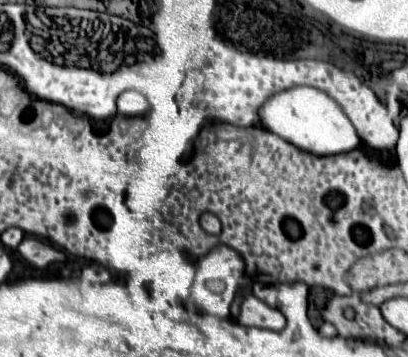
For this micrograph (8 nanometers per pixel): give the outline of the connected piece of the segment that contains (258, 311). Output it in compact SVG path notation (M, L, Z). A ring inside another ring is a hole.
M245 293L241 301L241 309L237 315L237 323L245 327L261 327L261 329L271 329L271 331L281 331L285 327L285 317L253 297L251 293Z

